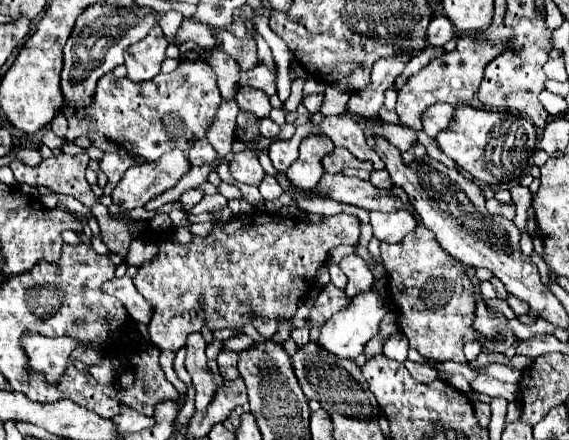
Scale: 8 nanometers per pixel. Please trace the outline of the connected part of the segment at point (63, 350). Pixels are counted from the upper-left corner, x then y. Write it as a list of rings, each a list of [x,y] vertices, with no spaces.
[[[25,333],[21,347],[27,357],[31,375],[41,373],[49,385],[59,383],[69,363],[71,351],[79,345],[79,339],[71,337],[45,337],[41,333]]]

